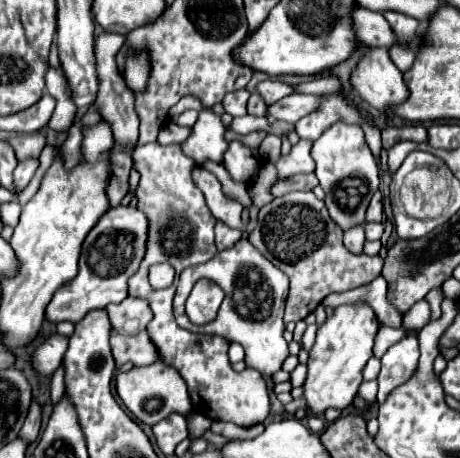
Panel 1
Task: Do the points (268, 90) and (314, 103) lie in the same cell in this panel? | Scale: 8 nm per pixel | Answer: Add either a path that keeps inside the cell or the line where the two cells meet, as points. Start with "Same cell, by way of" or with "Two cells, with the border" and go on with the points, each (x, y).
Two cells, with the border (268, 106), (277, 103), (278, 101), (280, 101), (280, 99), (283, 99), (284, 97), (287, 97), (288, 95), (291, 95), (295, 92)

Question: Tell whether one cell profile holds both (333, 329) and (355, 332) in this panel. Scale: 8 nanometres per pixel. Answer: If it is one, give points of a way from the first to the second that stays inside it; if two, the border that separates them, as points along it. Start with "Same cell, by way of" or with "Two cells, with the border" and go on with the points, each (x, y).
Same cell, by way of (339, 331)

